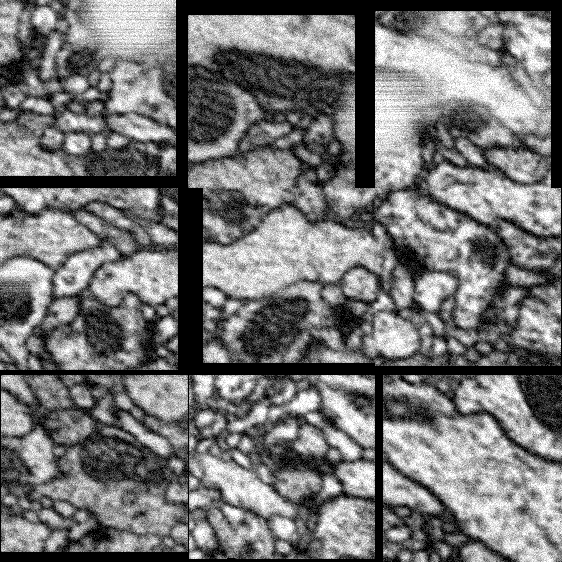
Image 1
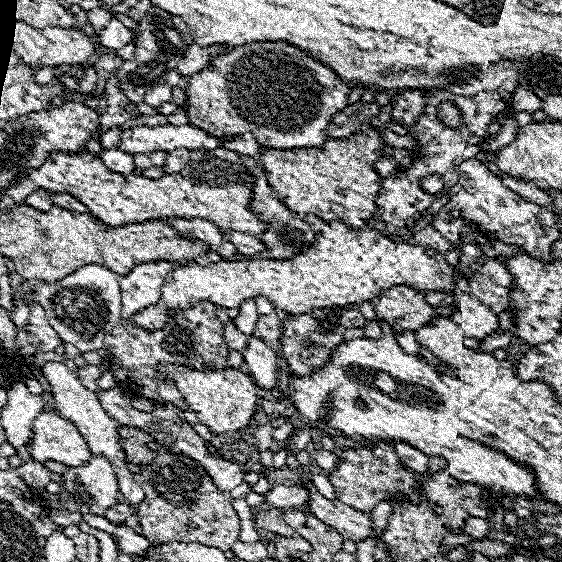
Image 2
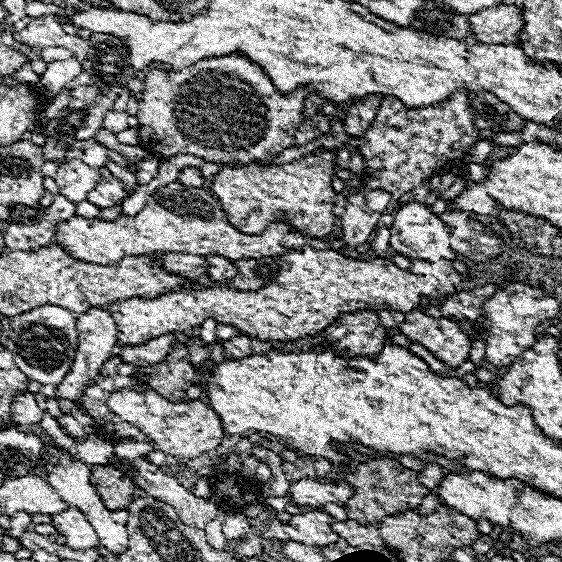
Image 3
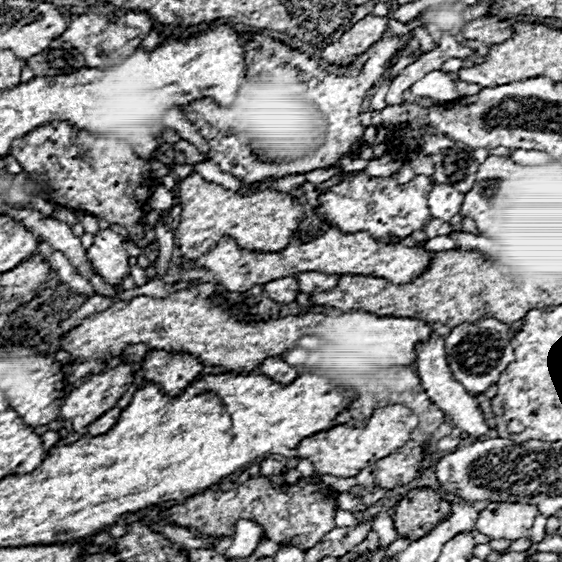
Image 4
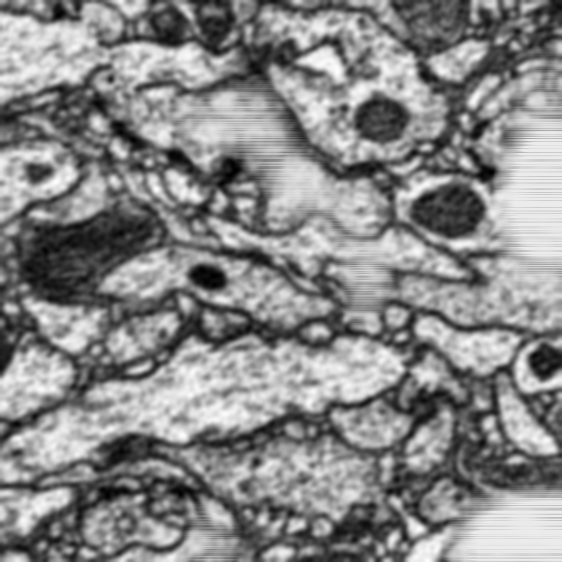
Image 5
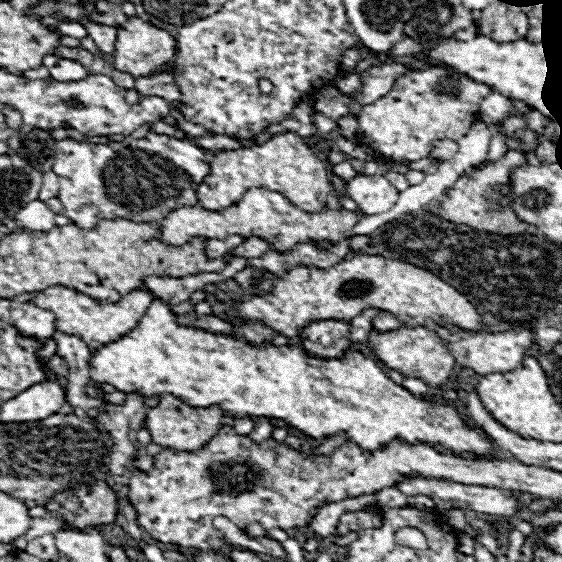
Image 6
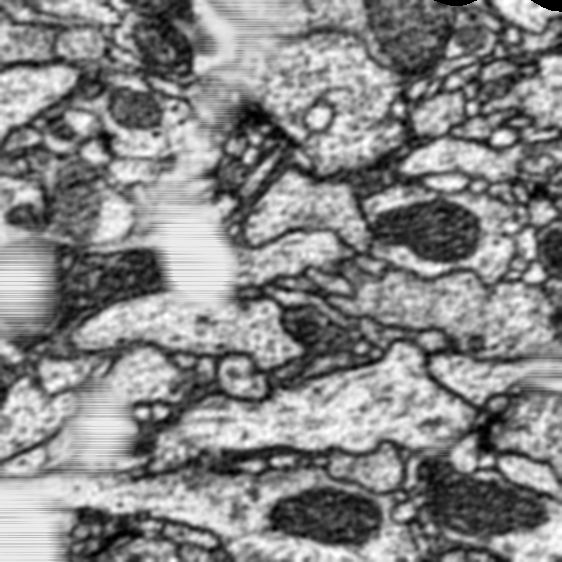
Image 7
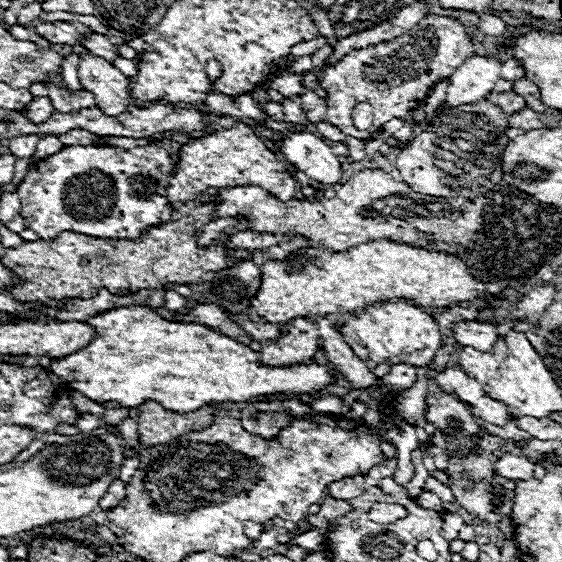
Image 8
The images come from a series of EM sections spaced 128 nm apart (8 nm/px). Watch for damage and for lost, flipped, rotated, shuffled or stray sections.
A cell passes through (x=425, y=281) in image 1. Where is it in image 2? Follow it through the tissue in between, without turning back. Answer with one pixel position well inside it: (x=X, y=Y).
(x=538, y=316)

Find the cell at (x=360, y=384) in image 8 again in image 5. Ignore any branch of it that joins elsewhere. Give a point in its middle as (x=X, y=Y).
(x=189, y=309)

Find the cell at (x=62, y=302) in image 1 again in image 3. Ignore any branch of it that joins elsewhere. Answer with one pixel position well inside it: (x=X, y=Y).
(x=144, y=356)

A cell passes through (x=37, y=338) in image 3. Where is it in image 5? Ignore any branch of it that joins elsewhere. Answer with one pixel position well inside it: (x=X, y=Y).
(x=546, y=364)

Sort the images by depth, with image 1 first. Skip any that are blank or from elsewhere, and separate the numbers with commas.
1, 2, 3, 4, 5, 6, 7, 8

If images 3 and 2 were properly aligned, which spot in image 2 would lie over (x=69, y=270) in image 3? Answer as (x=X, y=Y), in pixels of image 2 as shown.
(x=113, y=232)

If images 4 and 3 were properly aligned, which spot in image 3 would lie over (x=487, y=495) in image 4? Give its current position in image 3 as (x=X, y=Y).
(x=44, y=482)

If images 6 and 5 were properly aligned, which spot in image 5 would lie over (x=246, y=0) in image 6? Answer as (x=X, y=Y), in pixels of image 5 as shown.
(x=356, y=23)

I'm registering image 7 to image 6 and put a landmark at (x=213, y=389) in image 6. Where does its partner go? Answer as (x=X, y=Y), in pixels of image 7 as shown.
(x=342, y=433)

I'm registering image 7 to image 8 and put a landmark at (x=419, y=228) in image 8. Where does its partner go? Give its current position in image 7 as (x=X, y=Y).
(x=118, y=271)

